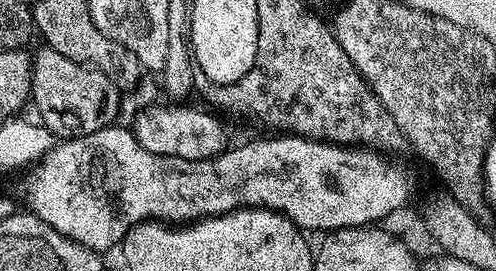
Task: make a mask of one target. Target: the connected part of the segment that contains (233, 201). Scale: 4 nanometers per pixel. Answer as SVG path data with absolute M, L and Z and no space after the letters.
M122 124L106 125L101 131L93 131L93 135L84 137L73 137L70 139L60 140L59 145L55 145L46 150L43 156L39 158L37 164L30 170L31 182L27 185L27 201L30 212L39 217L53 231L57 231L63 237L73 239L81 243L86 249L104 251L111 249L122 242L123 237L133 228L134 225L140 225L142 221L161 221L164 223L190 223L192 221L202 221L205 217L219 217L222 213L231 213L234 209L272 209L274 213L283 213L292 223L299 226L304 231L310 229L323 229L330 231L332 229L348 229L349 227L371 227L382 217L398 214L406 210L407 204L411 201L411 192L414 191L415 185L411 182L411 177L398 165L398 160L388 159L384 154L377 153L373 149L362 147L352 147L349 145L331 145L327 141L310 141L308 137L296 137L294 135L267 135L264 141L247 141L244 145L239 145L236 149L227 147L222 153L215 157L201 159L200 161L190 161L179 157L166 157L163 154L151 154L138 142L134 132L130 128L122 129Z

